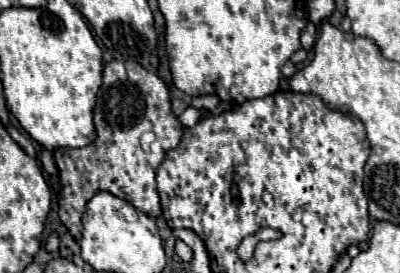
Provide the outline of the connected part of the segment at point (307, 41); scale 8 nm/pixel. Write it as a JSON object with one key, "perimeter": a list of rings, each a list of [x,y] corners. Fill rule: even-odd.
{"perimeter":[[[309,22],[306,28],[304,29],[304,31],[302,32],[301,38],[300,38],[302,47],[308,52],[312,49],[315,43],[315,38],[317,36],[315,32],[316,27],[314,26],[315,25],[313,23]]]}

